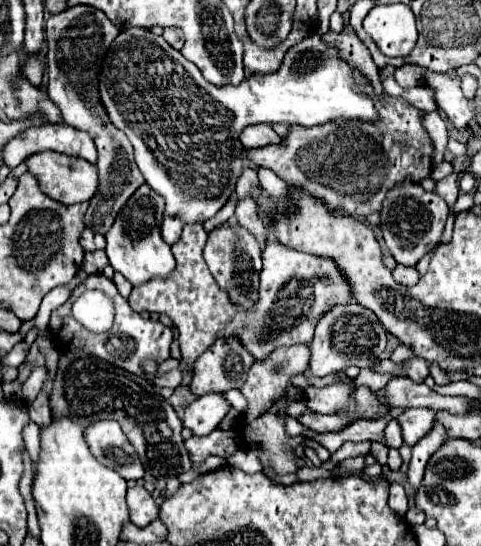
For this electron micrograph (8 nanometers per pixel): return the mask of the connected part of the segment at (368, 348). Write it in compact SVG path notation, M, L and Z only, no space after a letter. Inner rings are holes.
M356 302L346 306L334 306L330 312L322 316L322 320L316 326L316 334L310 344L312 350L310 372L314 376L326 376L348 366L372 368L374 362L384 352L384 348L386 348L386 330L378 322L374 312L366 310Z

